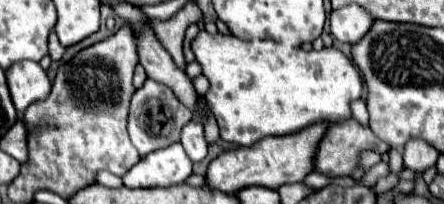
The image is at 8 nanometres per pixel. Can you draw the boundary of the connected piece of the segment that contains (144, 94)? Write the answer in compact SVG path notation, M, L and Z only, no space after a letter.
M147 79L141 89L135 91L131 101L131 113L129 113L129 137L135 149L141 157L151 153L153 149L163 149L175 141L179 141L181 127L193 119L193 111L185 109L181 101L177 101L177 95L159 81Z

